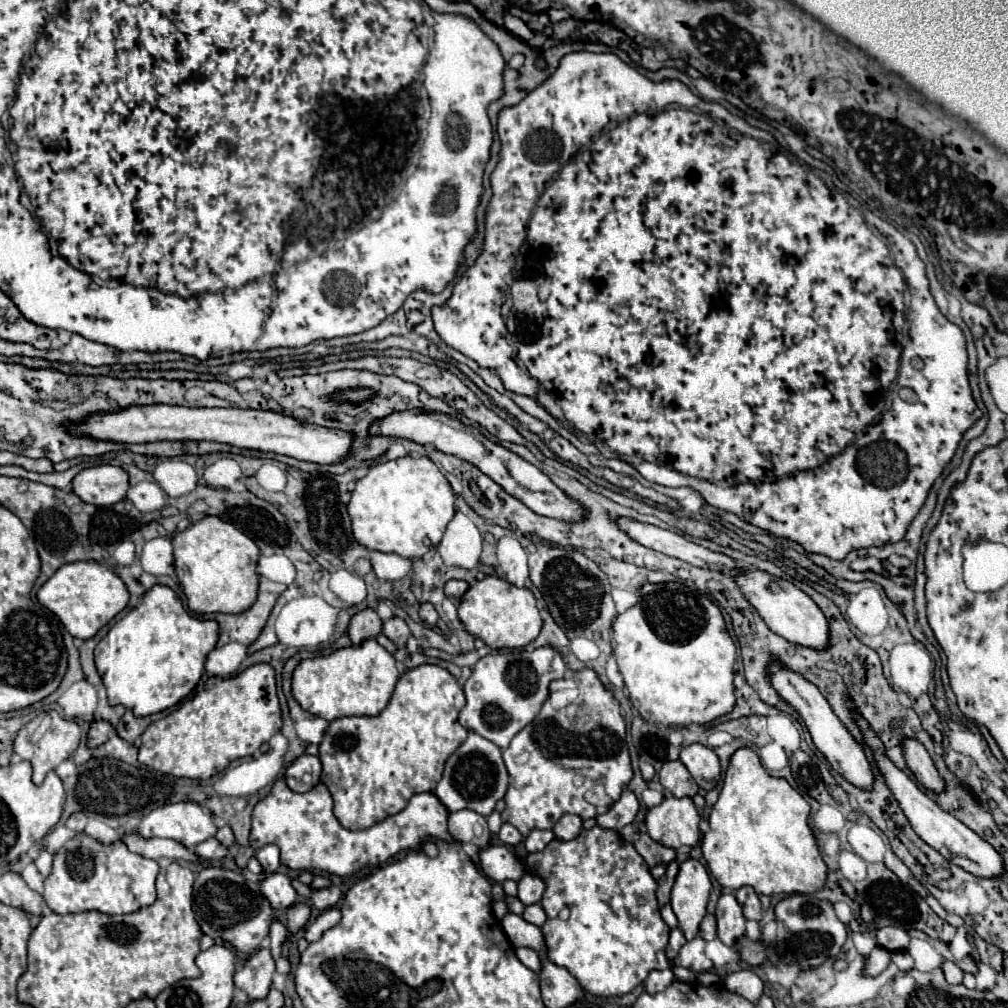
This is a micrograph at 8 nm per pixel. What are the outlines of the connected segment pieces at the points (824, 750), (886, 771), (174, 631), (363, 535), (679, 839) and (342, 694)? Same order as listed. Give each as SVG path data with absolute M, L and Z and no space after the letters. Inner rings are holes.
M772 663L768 667L768 673L770 673L770 683L778 691L778 695L798 709L798 713L802 715L802 719L804 719L810 735L812 735L812 741L814 741L816 749L830 761L832 769L838 771L852 785L856 785L860 789L866 789L866 791L872 791L876 777L874 777L874 771L872 771L872 765L870 765L870 761L866 757L864 747L848 733L848 729L836 717L836 713L832 711L828 701L824 699L824 695L818 691L818 687L812 685L810 681L802 679L794 671L780 667L778 663Z
M854 715L854 719L858 721L862 733L864 733L864 739L866 743L872 747L874 751L874 757L876 757L876 763L888 783L888 787L892 789L896 801L900 803L904 815L908 817L912 829L928 843L932 845L936 851L940 851L948 861L956 863L958 867L966 869L968 873L976 875L976 877L982 877L982 879L994 879L994 877L1000 877L1000 875L1006 875L1006 863L1002 859L1002 855L986 841L982 839L980 835L976 835L972 829L968 829L964 823L960 823L954 815L942 811L926 793L922 793L914 781L910 781L910 777L900 771L898 767L894 767L894 763L890 763L890 759L886 759L884 751L882 751L882 743L878 743L878 737L870 731L870 727L866 727L866 721L860 717L860 715Z
M154 585L138 607L134 607L124 619L114 623L108 635L98 643L96 667L104 679L110 705L124 705L134 711L136 717L152 715L164 711L178 701L182 701L202 677L206 655L216 647L218 641L218 623L214 619L196 619L184 607L174 591L166 585Z
M406 455L370 467L368 473L356 481L348 515L358 543L366 549L416 559L428 551L424 537L428 537L434 547L440 543L446 525L454 517L454 491L444 473L428 457Z
M666 795L664 801L652 807L646 815L648 835L658 839L666 847L682 847L696 845L700 841L700 815L690 797L674 797Z
M366 639L362 645L342 647L324 657L302 659L292 675L292 693L304 711L326 721L352 715L378 715L388 705L398 677L394 657L376 639Z

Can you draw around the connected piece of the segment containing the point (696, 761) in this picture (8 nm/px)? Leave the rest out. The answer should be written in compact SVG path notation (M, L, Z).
M692 743L692 745L682 747L680 761L692 773L696 783L706 791L716 787L716 783L722 777L722 767L720 767L718 755L702 743Z

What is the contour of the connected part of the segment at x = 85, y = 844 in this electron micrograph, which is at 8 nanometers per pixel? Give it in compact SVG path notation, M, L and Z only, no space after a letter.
M78 833L54 855L52 873L44 881L44 899L54 913L102 911L124 915L148 907L156 901L158 863L126 849L124 843L102 845L86 833Z

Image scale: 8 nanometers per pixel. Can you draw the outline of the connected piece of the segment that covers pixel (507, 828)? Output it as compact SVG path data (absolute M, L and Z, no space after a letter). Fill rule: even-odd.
M504 823L504 825L502 825L498 837L500 837L500 841L502 841L504 845L516 845L516 843L522 841L520 831L518 831L514 825L510 825L510 823Z

